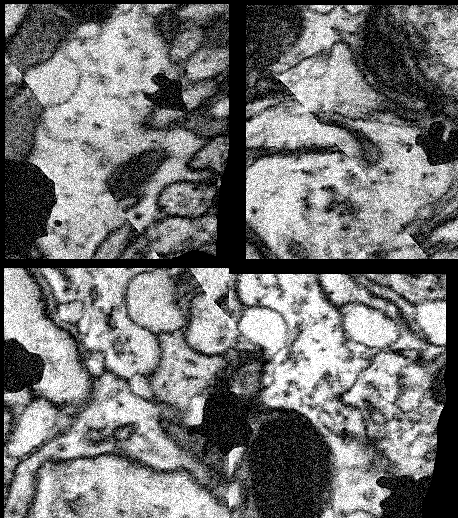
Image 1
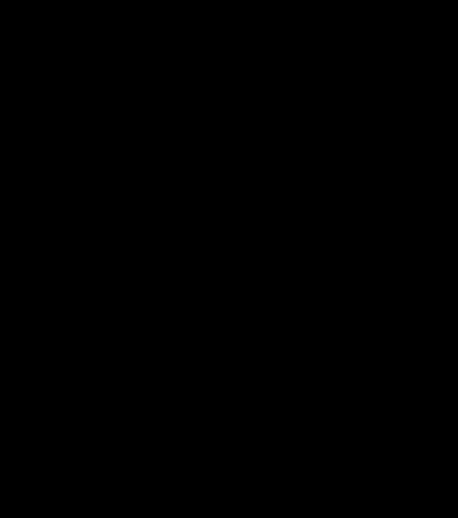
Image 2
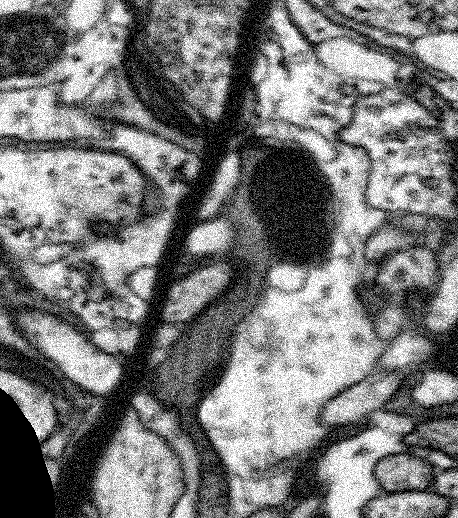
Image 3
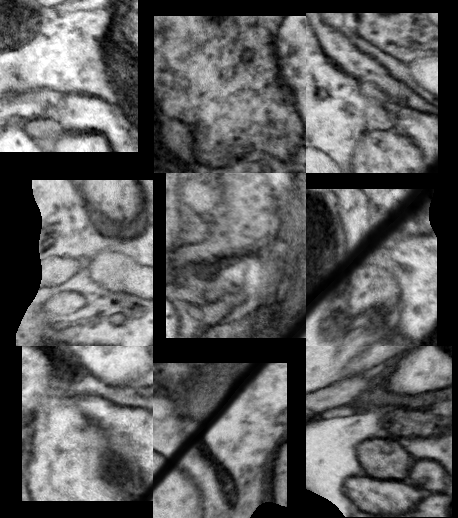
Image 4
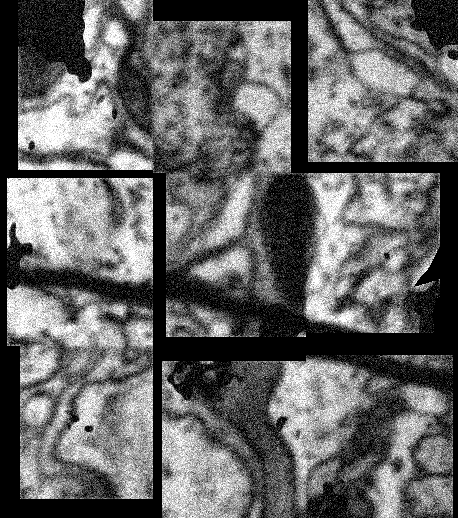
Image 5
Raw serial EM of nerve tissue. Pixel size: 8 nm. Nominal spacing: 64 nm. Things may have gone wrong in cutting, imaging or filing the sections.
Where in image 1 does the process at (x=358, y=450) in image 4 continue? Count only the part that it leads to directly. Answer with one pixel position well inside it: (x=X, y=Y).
(x=184, y=199)

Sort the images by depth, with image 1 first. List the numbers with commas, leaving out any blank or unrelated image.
1, 5, 3, 4

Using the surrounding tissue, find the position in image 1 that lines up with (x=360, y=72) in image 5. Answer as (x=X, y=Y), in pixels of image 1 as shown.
(x=341, y=324)

